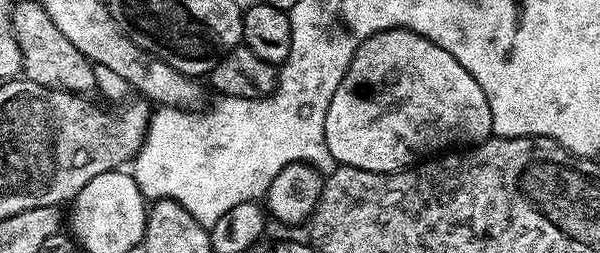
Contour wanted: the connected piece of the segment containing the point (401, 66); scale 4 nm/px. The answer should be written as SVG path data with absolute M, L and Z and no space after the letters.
M388 28L385 32L377 32L374 36L369 36L367 42L363 42L363 46L359 46L339 90L335 90L335 94L331 98L331 106L327 106L327 122L325 123L327 150L331 150L338 165L346 168L358 168L372 172L399 172L430 154L437 154L442 150L453 150L458 146L482 144L484 140L490 139L492 136L491 106L487 106L487 94L483 94L479 82L475 82L475 78L471 78L471 74L467 70L463 70L463 66L459 66L459 62L455 58L451 58L451 54L447 54L447 50L443 50L443 46L435 46L435 42L415 34L409 28Z

